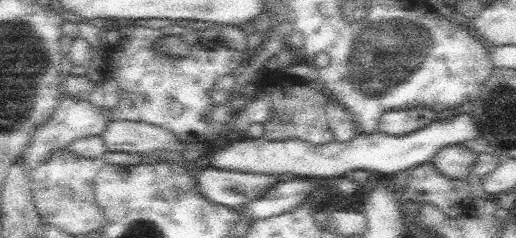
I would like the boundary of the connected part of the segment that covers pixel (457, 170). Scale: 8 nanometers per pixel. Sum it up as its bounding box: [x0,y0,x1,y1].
[431,144,478,179]

